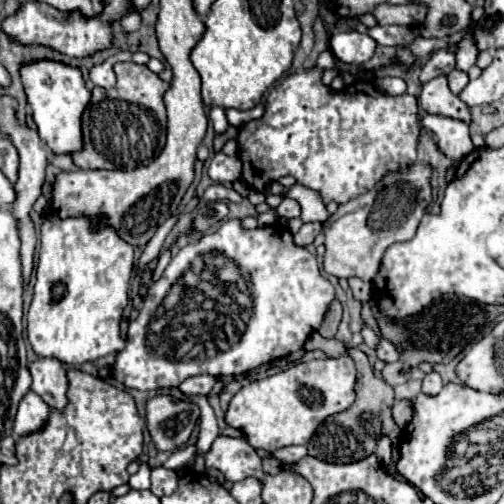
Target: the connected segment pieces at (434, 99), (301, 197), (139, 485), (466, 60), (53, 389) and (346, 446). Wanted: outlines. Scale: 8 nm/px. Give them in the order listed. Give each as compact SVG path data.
M438 76L438 78L434 78L434 80L430 80L428 84L422 86L420 106L428 114L450 116L450 118L464 120L464 122L472 124L466 104L462 104L462 100L456 94L450 92L446 76Z
M272 182L268 188L266 188L268 194L280 194L280 196L286 196L286 198L294 198L300 202L302 206L302 222L324 222L330 214L326 210L326 204L322 202L320 194L304 184L294 184L294 186L282 186L280 182Z
M142 462L140 464L138 472L130 476L128 486L132 490L148 490L150 488L150 466L148 466L148 462Z
M470 32L460 40L458 44L458 52L456 52L456 68L458 70L468 70L470 66L476 64L478 58L478 50L474 48L474 44L470 44Z
M38 358L28 366L34 390L48 406L64 408L66 406L66 370L56 358Z
M350 350L350 356L356 360L356 368L358 368L356 400L348 410L328 416L318 426L318 430L314 432L314 436L308 442L310 456L324 460L324 462L332 462L332 464L350 464L350 462L368 458L370 454L374 454L376 442L382 436L388 436L392 440L392 446L398 446L398 436L402 432L392 418L392 404L394 404L392 386L388 382L384 382L382 378L374 376L372 366L368 364L368 358L362 352Z

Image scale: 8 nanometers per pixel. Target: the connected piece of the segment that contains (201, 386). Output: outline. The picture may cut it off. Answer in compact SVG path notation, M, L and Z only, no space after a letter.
M204 374L204 376L192 376L192 378L186 378L178 388L180 392L184 394L202 394L202 396L208 396L212 386L214 386L216 378L210 376L210 374Z

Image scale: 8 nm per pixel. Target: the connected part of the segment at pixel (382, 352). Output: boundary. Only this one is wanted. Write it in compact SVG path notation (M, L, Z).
M382 338L382 344L378 346L376 352L378 352L378 358L380 358L382 362L386 362L386 364L398 360L398 350L396 350L394 344L390 344L386 338Z

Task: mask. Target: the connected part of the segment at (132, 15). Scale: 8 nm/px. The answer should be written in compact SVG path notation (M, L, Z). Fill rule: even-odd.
M130 10L128 16L124 16L124 18L120 20L120 24L122 24L122 30L124 30L126 34L136 32L136 30L140 28L140 14L138 14L136 10Z

